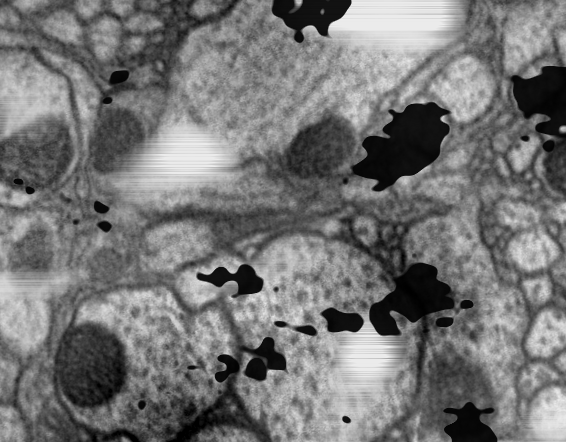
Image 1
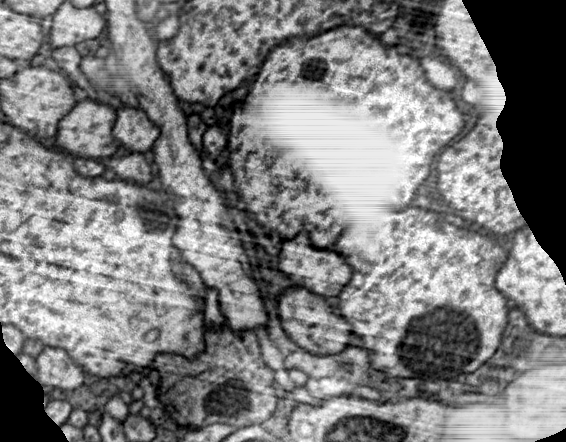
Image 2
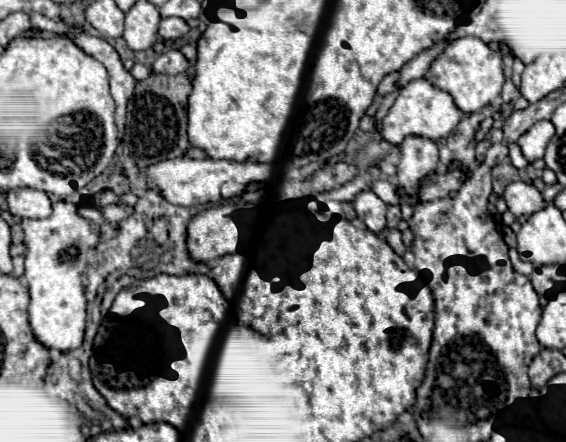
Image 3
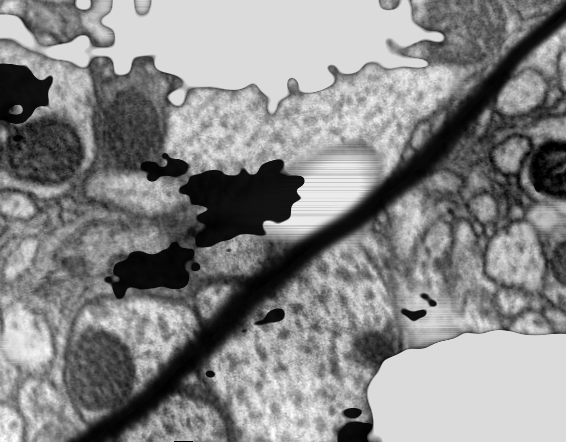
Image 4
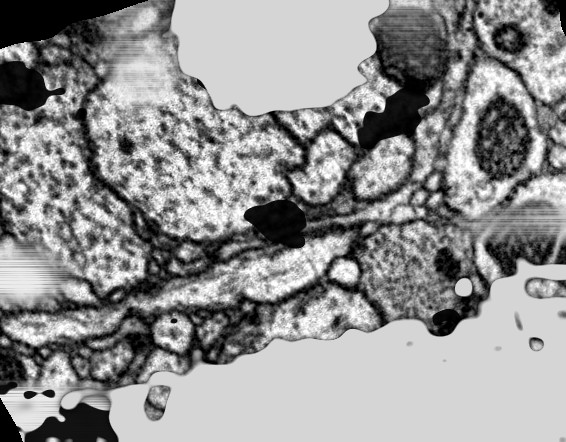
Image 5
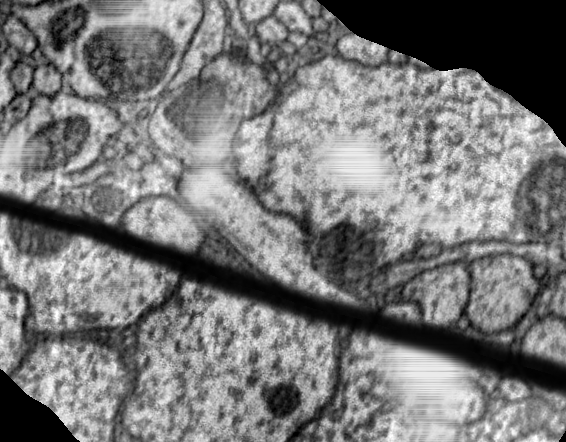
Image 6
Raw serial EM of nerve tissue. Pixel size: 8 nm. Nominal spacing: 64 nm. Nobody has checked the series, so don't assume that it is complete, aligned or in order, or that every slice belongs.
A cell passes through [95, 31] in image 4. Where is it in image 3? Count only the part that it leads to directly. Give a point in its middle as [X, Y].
[102, 13]

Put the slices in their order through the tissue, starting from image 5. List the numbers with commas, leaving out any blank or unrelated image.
5, 2, 6, 1, 3, 4

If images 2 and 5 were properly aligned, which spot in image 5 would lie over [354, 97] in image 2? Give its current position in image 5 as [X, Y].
[158, 108]

